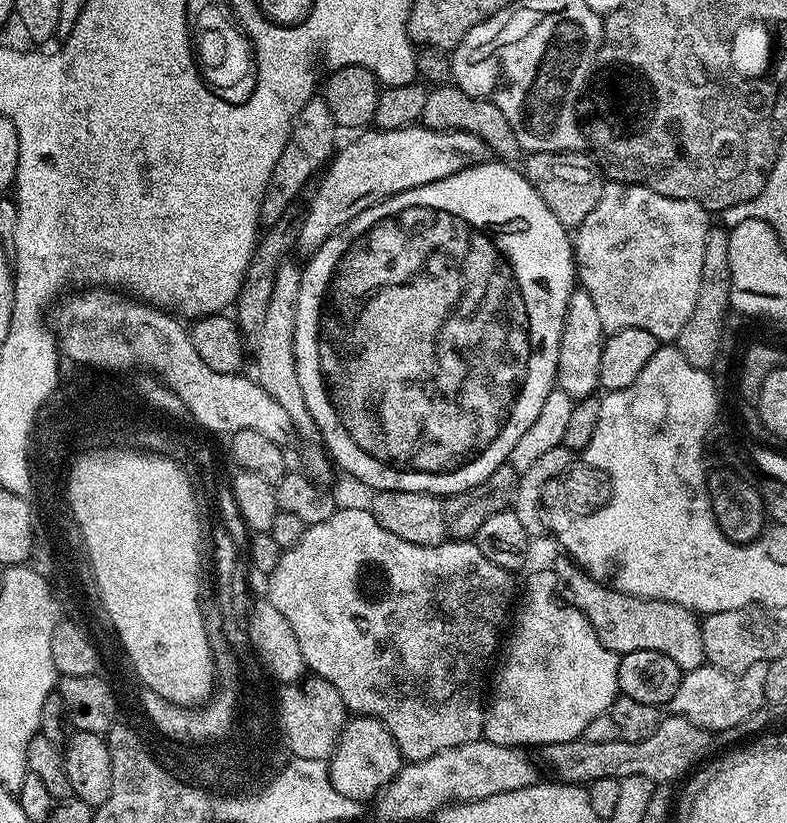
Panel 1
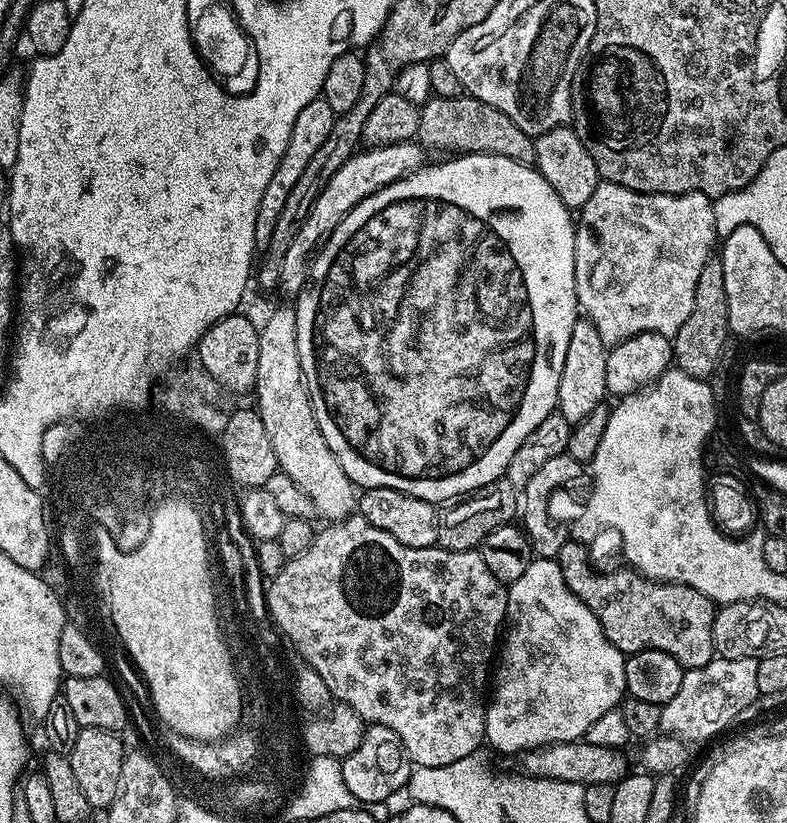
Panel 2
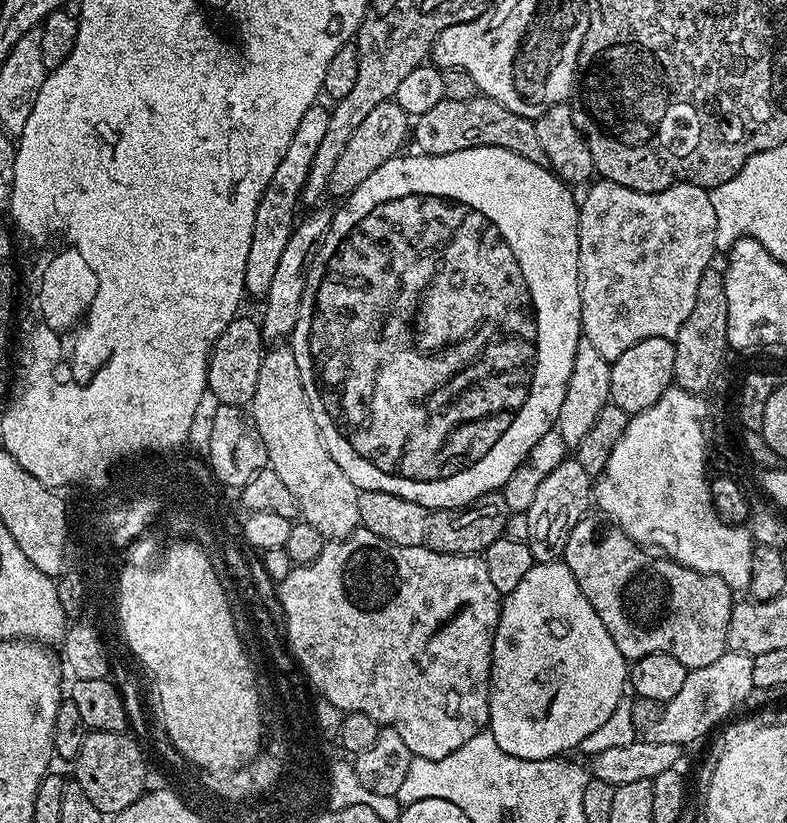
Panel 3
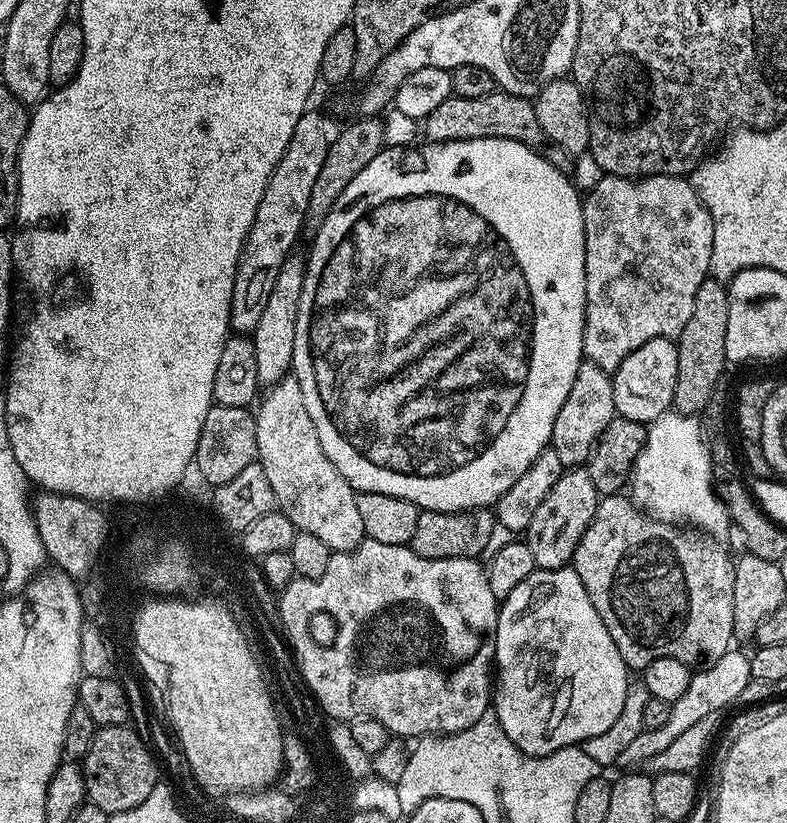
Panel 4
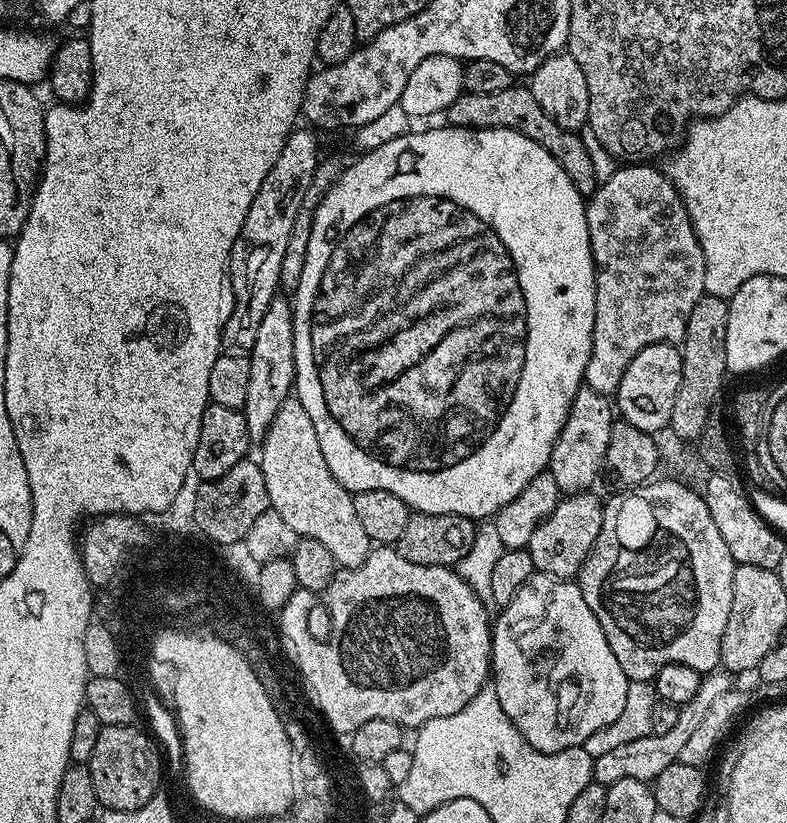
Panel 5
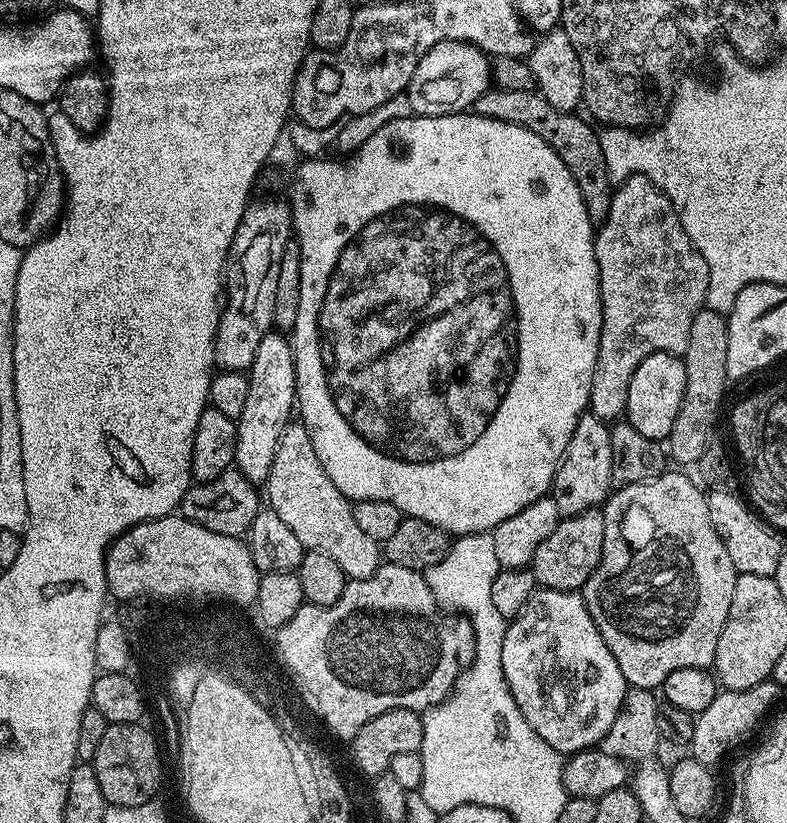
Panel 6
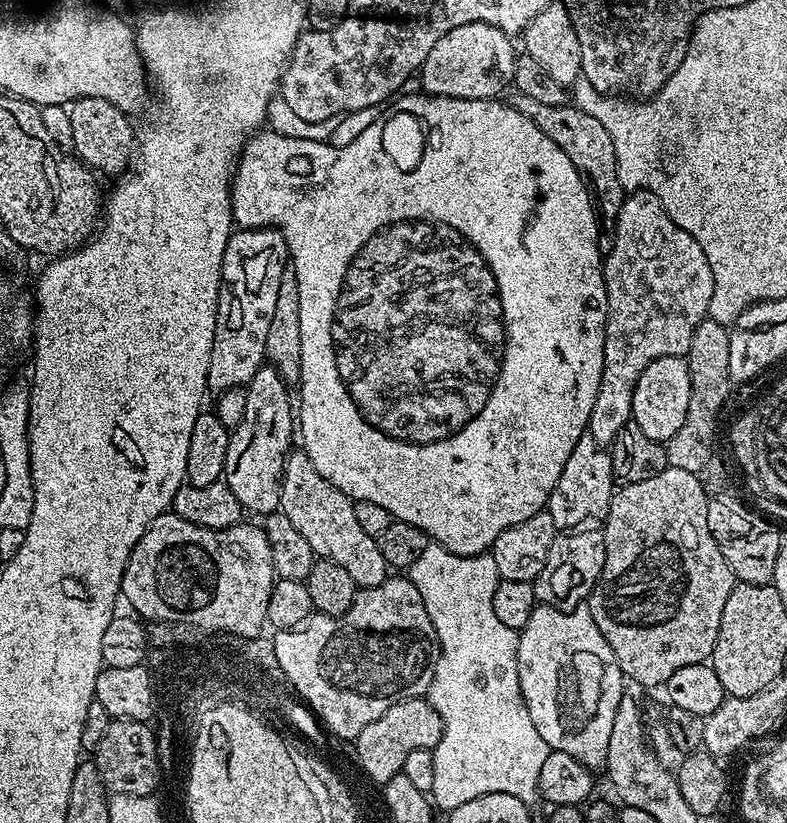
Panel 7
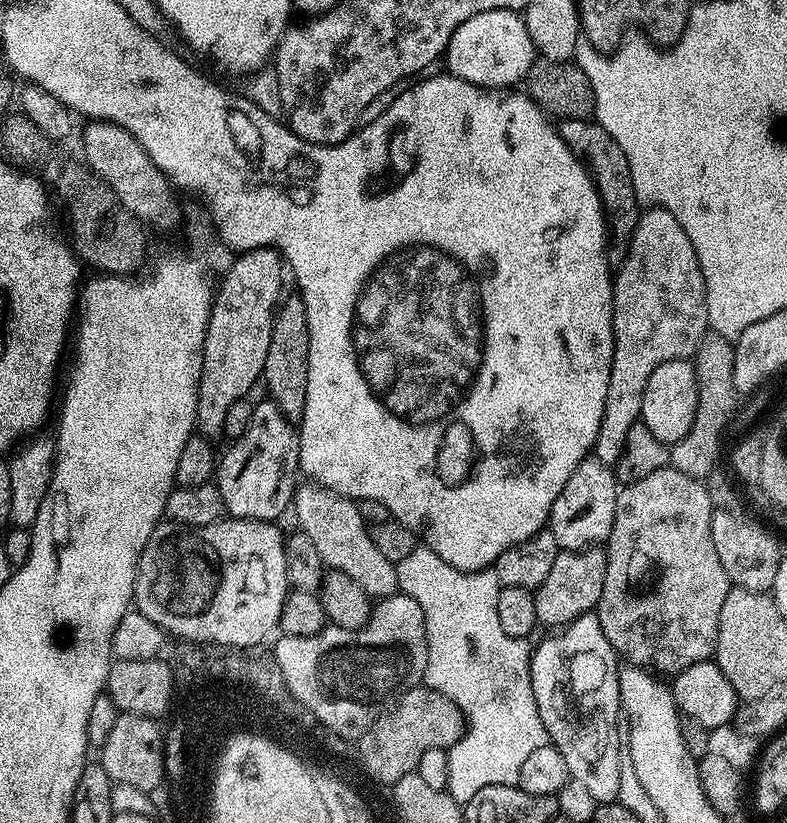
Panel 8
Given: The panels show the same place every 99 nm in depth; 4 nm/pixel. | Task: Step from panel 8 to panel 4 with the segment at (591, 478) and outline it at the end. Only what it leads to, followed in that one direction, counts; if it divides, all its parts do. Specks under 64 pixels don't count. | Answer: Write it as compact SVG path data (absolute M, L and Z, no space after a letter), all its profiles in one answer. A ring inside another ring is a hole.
M584 360L578 366L578 374L574 386L570 386L570 394L566 394L566 402L562 402L562 410L558 410L558 418L554 418L550 447L554 454L558 454L565 469L587 465L602 430L606 430L606 426L610 426L616 416L614 386L610 373L594 362Z

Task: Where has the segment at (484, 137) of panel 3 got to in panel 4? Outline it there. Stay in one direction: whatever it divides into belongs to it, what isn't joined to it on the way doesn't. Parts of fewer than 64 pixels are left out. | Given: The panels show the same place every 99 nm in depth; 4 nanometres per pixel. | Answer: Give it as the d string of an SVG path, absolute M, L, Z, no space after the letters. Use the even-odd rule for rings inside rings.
M503 90L486 94L482 98L462 98L450 95L442 106L430 110L430 114L422 121L422 128L429 141L434 144L442 142L458 142L459 140L473 140L474 138L510 138L520 140L526 147L540 153L553 164L559 172L571 173L574 158L562 146L550 142L538 126L536 105L531 99L515 96Z

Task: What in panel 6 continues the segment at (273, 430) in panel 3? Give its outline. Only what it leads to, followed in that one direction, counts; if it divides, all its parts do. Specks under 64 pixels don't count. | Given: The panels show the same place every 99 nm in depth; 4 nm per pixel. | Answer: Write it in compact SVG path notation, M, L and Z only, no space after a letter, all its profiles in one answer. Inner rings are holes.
M289 422L282 430L278 450L274 450L274 462L270 462L267 488L267 507L272 508L274 514L290 526L290 530L294 530L305 550L334 558L348 580L370 578L370 574L380 569L381 545L359 528L354 519L353 501L344 496L334 482L330 482L322 462L318 462L318 454L314 454L314 442L310 442L310 434L303 423Z

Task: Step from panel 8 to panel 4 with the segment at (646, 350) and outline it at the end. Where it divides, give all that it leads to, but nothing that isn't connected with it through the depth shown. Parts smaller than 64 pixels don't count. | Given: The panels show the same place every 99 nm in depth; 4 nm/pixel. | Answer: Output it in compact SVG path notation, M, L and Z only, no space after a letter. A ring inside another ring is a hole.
M610 176L599 177L601 180L583 197L584 206L584 245L586 246L586 322L584 323L584 360L602 366L602 370L613 373L616 367L625 360L638 346L646 346L650 338L679 337L681 330L690 318L690 310L694 310L694 294L698 294L698 286L710 276L710 258L714 242L714 222L700 201L700 195L692 189L691 183L683 176Z

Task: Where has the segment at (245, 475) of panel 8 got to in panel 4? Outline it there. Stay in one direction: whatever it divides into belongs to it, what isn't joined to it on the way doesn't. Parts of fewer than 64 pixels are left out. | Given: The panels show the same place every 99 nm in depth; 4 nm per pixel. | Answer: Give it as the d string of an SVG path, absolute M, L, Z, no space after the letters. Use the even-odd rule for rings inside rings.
M289 254L286 262L270 286L270 298L266 298L266 307L262 310L262 319L250 333L254 346L254 359L258 366L258 378L261 385L277 384L283 376L289 375L294 358L294 330L298 330L298 306L302 302L302 286L306 282L308 261L303 255Z

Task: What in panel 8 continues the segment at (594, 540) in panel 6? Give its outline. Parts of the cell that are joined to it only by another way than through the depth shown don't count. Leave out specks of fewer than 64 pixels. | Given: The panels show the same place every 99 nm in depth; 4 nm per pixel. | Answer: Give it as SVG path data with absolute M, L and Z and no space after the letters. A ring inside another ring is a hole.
M593 546L583 552L561 551L554 558L554 566L550 574L546 574L546 582L535 589L536 619L548 630L559 630L565 624L574 622L579 616L589 615L602 598L602 590L606 582L607 551L603 547Z

